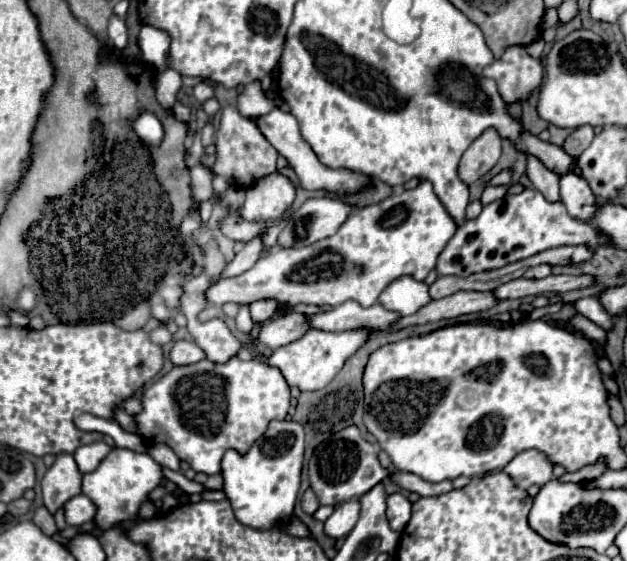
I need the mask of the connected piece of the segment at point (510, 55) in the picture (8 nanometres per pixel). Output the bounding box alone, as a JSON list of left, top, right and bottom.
[486,45,544,101]

